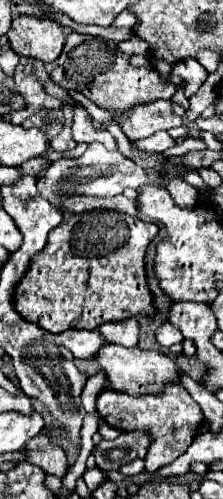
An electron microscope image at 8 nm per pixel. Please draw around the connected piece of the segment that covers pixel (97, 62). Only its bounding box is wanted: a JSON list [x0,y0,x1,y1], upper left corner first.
[51,31,175,115]

